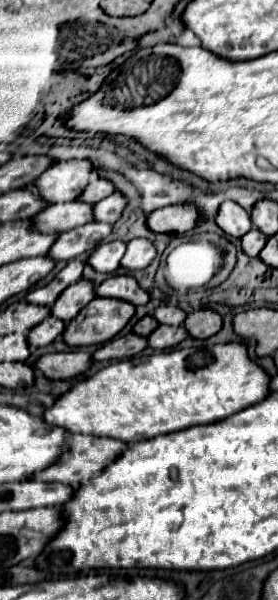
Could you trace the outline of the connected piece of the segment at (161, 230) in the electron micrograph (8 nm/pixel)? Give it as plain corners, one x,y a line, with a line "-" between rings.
177,204
167,206
151,212
147,216
147,226
155,234
185,234
191,228
195,228
195,222
199,220
199,212
195,208
189,208
189,204

